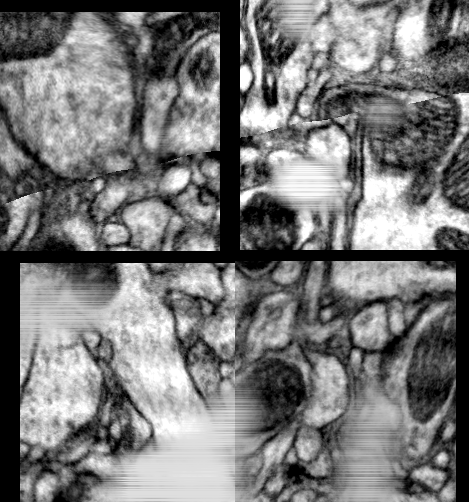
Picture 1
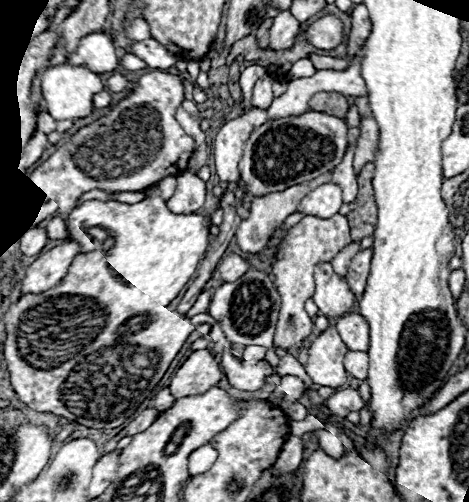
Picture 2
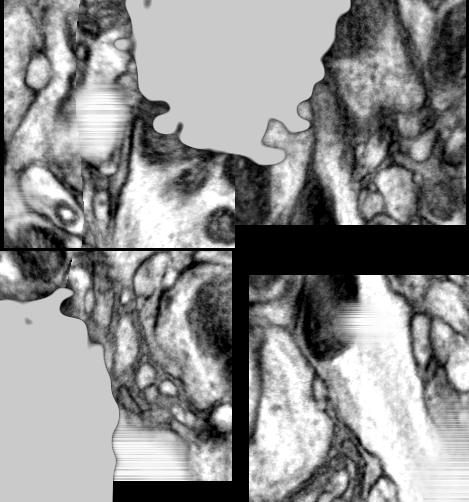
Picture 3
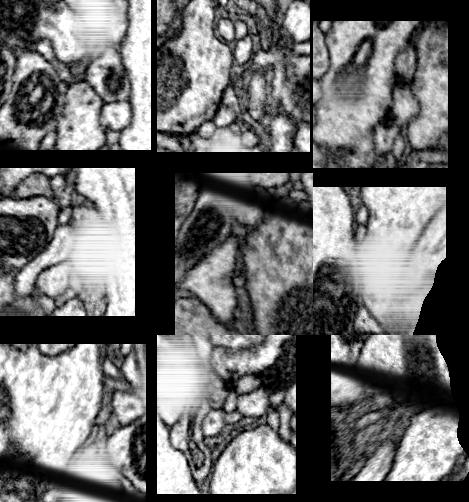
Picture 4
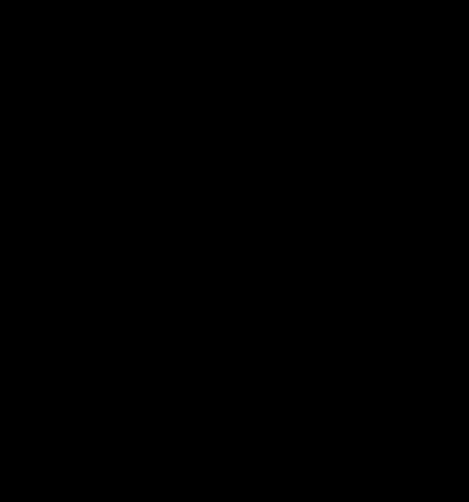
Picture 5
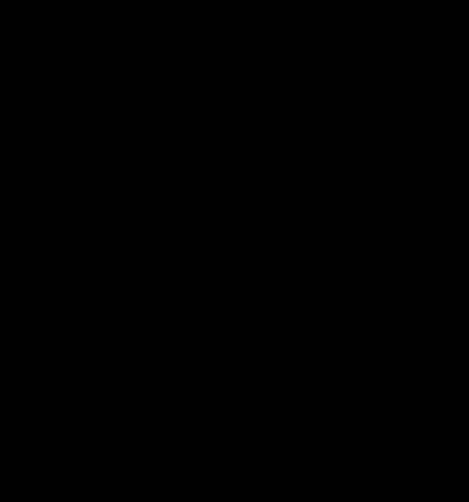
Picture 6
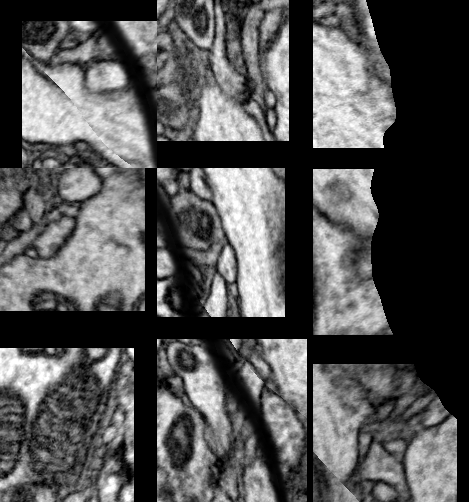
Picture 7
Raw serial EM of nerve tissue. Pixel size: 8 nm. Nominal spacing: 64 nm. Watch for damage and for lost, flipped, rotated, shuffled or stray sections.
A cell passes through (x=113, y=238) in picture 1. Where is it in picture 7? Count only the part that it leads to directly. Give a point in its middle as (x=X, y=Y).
(x=226, y=264)

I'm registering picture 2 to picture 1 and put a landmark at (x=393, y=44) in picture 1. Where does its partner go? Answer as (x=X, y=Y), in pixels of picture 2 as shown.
(x=45, y=460)

